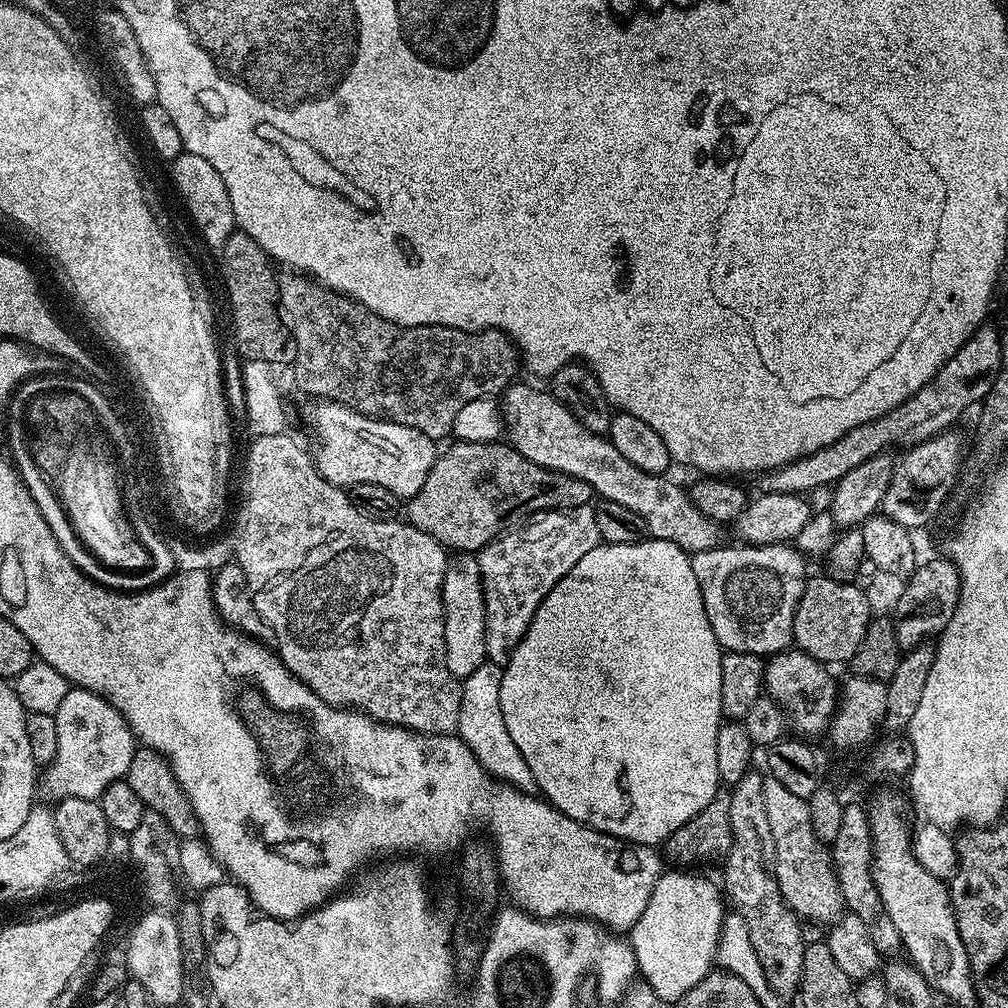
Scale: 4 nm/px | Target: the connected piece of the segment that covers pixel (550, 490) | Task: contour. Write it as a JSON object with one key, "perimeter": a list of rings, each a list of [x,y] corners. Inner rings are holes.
{"perimeter":[[[456,440],[445,452],[443,449],[437,455],[426,482],[422,482],[422,490],[418,490],[418,494],[414,494],[407,501],[408,516],[406,515],[406,520],[418,530],[430,534],[430,538],[434,538],[449,550],[455,550],[457,553],[476,554],[497,536],[504,535],[509,526],[515,525],[525,518],[535,517],[542,512],[577,508],[583,504],[592,504],[593,500],[592,487],[586,482],[582,482],[582,478],[574,478],[538,466],[534,462],[530,462],[530,458],[515,452],[511,443],[487,444],[486,442]]]}

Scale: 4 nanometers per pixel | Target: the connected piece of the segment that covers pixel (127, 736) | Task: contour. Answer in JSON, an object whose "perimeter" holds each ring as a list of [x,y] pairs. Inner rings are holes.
{"perimeter":[[[69,687],[54,715],[58,726],[58,754],[43,769],[43,791],[45,788],[56,802],[65,798],[99,800],[106,786],[127,777],[130,758],[138,747],[136,737],[113,704],[84,688]]]}

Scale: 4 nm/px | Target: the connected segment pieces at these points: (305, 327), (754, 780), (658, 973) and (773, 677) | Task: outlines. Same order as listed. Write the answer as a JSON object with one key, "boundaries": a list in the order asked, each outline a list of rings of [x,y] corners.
{"boundaries":[[[[295,270],[285,273],[279,277],[280,316],[296,343],[295,383],[310,395],[317,396],[317,401],[344,404],[361,416],[410,426],[440,442],[444,435],[447,437],[451,433],[454,418],[458,418],[462,406],[474,402],[474,398],[492,398],[503,393],[517,379],[516,371],[521,371],[522,361],[516,344],[496,328],[481,332],[467,332],[441,324],[406,328],[384,320],[358,301],[324,287],[310,276]]],[[[749,770],[736,784],[731,785],[732,845],[723,861],[722,888],[734,912],[746,922],[750,943],[758,962],[767,973],[767,987],[777,996],[789,998],[795,997],[800,991],[806,939],[800,933],[801,921],[796,913],[788,909],[772,870],[772,835],[770,821],[766,819],[766,801],[762,799],[764,782],[763,775],[759,776],[756,770]]],[[[686,870],[672,871],[676,872],[660,875],[642,918],[630,929],[639,975],[666,1006],[675,1006],[686,990],[713,971],[726,915],[726,900],[717,881],[690,876]]],[[[785,650],[776,653],[764,665],[764,687],[784,709],[793,733],[804,738],[822,737],[829,731],[829,725],[837,712],[838,682],[831,676],[829,669],[814,659],[809,652]]]]}

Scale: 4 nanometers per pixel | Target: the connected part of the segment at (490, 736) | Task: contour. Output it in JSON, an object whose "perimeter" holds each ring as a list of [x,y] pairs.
{"perimeter":[[[491,662],[478,666],[469,677],[462,680],[462,706],[458,735],[464,740],[478,758],[481,766],[498,780],[503,780],[511,788],[519,792],[532,794],[537,791],[534,774],[530,774],[530,766],[526,766],[526,758],[518,754],[518,746],[514,746],[514,738],[510,738],[510,730],[506,730],[506,718],[502,718],[502,674],[503,667]]]}

